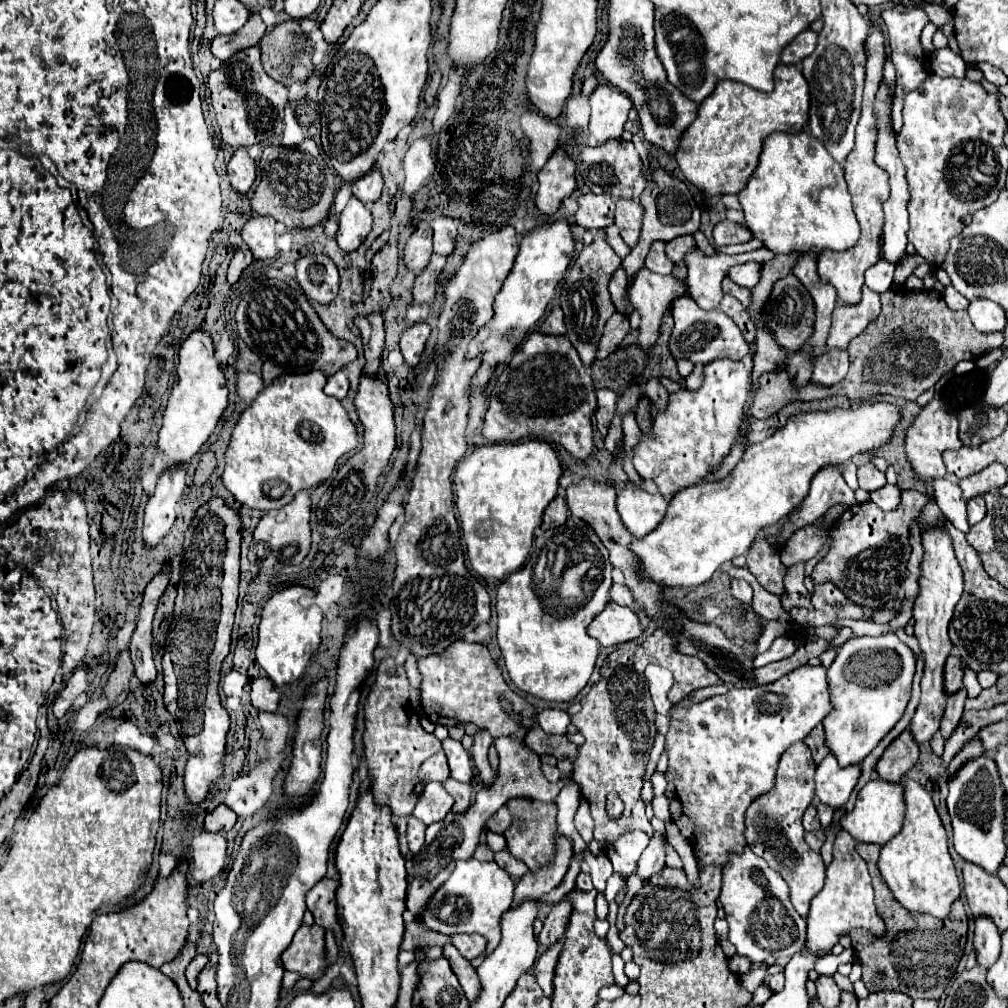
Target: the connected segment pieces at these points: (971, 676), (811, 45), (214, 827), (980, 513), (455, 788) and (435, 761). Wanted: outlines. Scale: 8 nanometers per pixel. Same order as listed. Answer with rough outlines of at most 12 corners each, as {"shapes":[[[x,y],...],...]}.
{"shapes":[[[970,668],[964,672],[964,688],[968,698],[976,698],[982,688],[976,672]],[[800,32],[780,54],[780,62],[798,64],[816,48],[816,32]],[[220,804],[206,816],[204,830],[222,832],[236,824],[236,814]],[[984,498],[968,500],[968,524],[986,516]],[[444,782],[444,788],[454,796],[454,812],[470,808],[472,784],[456,782]],[[440,750],[420,766],[424,782],[444,782],[450,776],[446,754]]]}

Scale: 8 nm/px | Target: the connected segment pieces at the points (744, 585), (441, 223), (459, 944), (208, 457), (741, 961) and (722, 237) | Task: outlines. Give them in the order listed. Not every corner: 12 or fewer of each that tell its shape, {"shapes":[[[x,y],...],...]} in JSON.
{"shapes":[[[732,580],[732,594],[742,604],[752,602],[752,586]],[[436,216],[434,254],[452,254],[458,234],[454,220]],[[456,934],[452,944],[466,960],[484,952],[488,940],[480,934]],[[212,450],[202,452],[194,474],[196,486],[206,484],[216,468]],[[734,954],[728,966],[736,976],[750,970],[750,960]],[[722,220],[714,226],[714,244],[742,244],[748,228]]]}

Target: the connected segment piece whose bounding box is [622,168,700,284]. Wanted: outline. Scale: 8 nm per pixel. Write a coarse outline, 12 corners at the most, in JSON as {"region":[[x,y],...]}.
{"region":[[662,168],[640,200],[636,248],[622,260],[628,284],[654,240],[694,234],[700,210],[690,188]]}

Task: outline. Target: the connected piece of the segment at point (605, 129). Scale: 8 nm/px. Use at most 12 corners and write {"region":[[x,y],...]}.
{"region":[[612,84],[590,94],[590,134],[622,136],[632,102]]}

